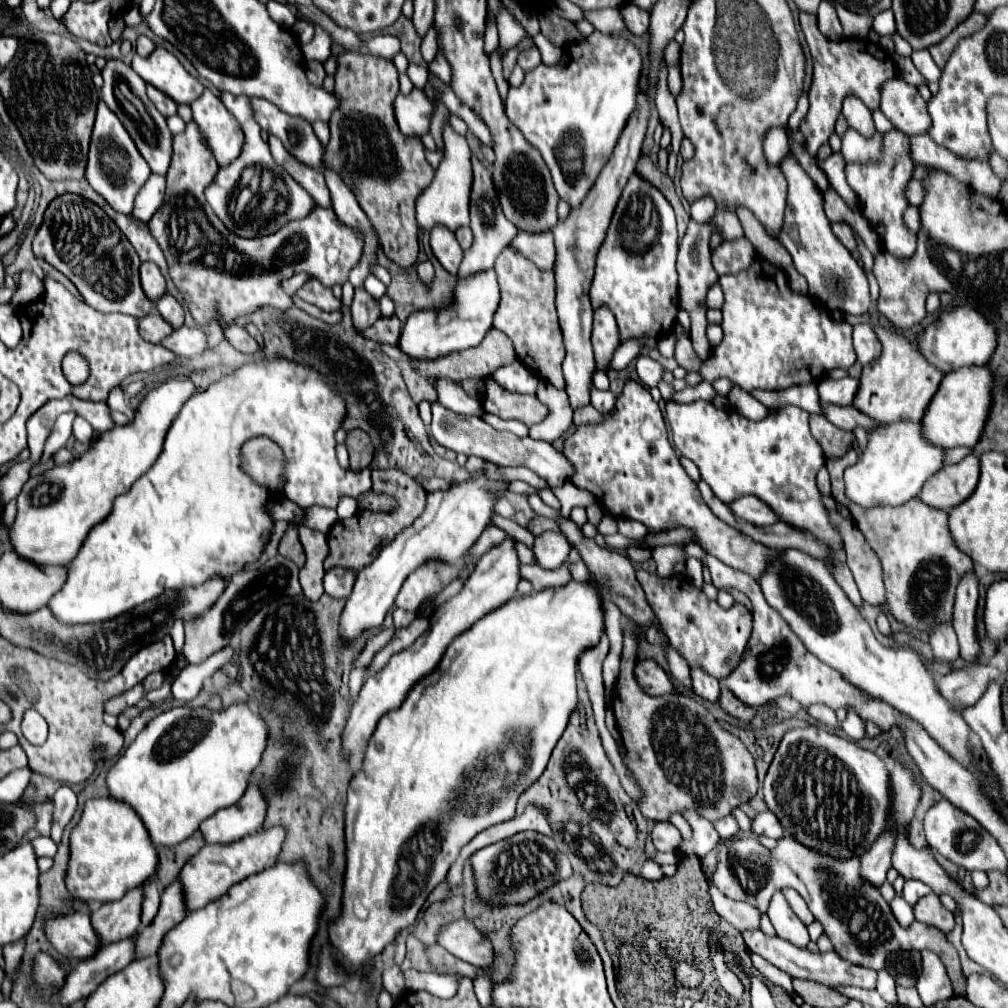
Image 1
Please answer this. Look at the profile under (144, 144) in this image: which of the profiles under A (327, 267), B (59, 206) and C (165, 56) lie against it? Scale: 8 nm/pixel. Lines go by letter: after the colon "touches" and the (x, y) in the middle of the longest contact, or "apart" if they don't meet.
A: touches (170, 155)
B: apart
C: touches (138, 74)

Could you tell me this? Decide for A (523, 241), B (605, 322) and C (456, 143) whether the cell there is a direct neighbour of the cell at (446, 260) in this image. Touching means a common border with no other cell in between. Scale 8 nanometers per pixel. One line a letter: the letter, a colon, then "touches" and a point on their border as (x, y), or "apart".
A: apart
B: apart
C: touches (444, 225)

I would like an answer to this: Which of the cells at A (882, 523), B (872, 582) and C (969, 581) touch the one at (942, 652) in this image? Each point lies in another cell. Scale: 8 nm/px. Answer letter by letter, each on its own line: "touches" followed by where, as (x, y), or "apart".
A: touches (936, 626)
B: apart
C: touches (956, 637)

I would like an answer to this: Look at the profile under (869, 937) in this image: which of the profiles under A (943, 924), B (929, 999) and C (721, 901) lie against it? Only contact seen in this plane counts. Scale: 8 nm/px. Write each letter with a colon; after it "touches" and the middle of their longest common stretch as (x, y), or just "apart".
A: touches (932, 925)
B: touches (944, 965)
C: touches (732, 898)

